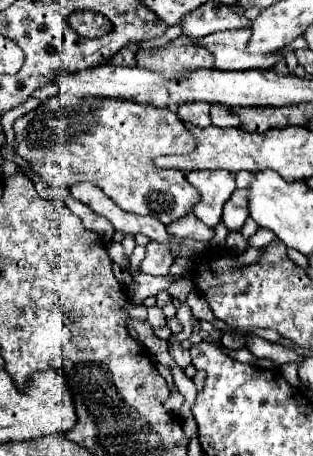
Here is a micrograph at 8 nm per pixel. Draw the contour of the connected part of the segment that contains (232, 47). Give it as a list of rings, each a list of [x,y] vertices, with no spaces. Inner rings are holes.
[[[249,28],[241,30],[223,30],[209,34],[199,40],[215,56],[215,68],[219,70],[259,70],[273,68],[279,60],[285,60],[285,48],[279,54],[247,54],[245,46],[251,38]]]

